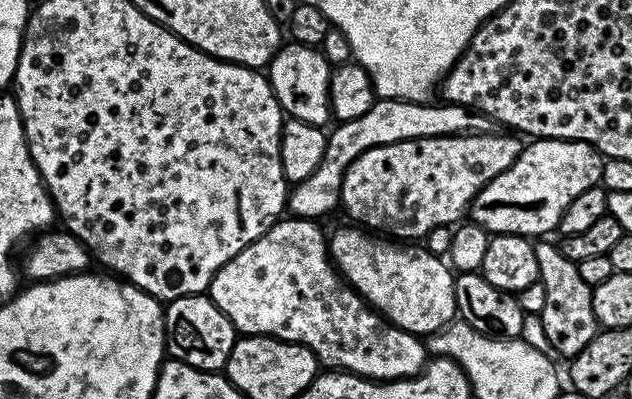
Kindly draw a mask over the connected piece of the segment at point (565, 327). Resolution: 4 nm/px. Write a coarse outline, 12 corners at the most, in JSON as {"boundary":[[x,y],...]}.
{"boundary":[[536,243],[539,317],[561,356],[596,335],[593,288],[575,258]]}

